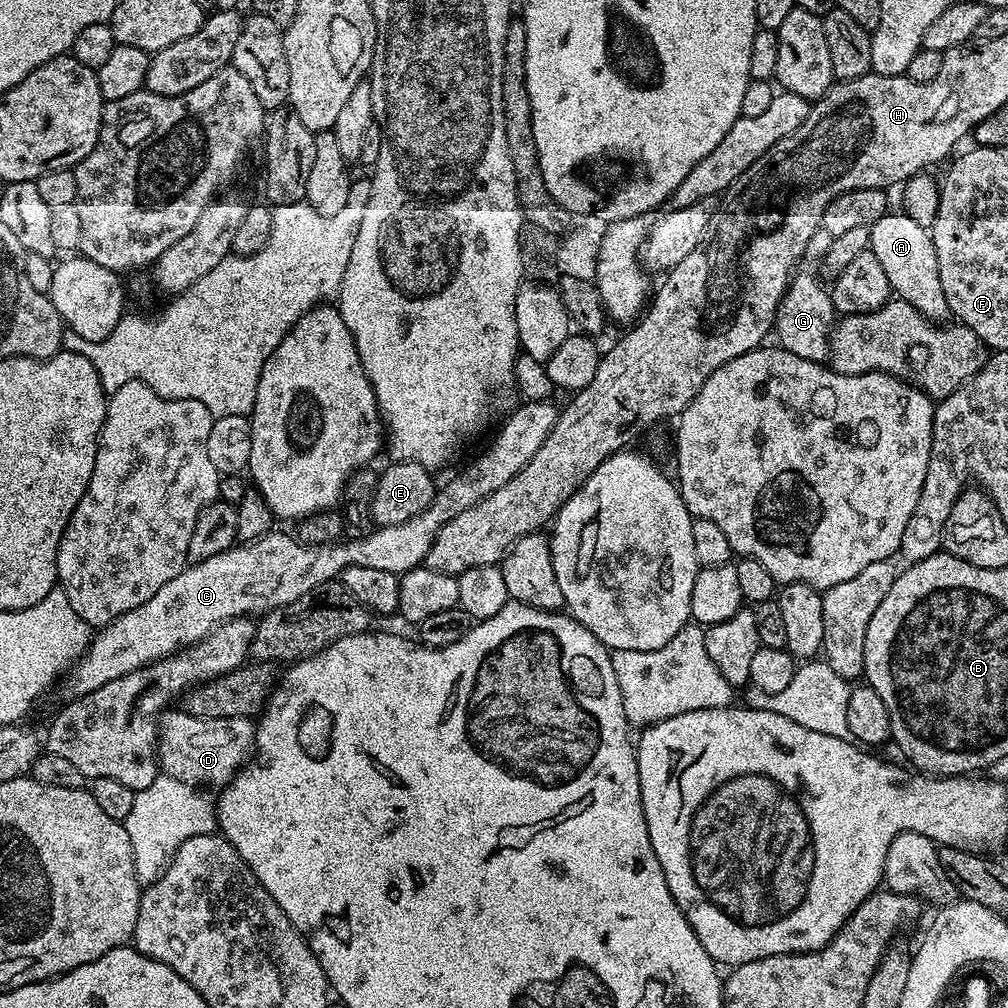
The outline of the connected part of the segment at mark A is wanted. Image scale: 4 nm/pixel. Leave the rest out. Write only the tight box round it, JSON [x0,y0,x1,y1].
[868,210,952,322]

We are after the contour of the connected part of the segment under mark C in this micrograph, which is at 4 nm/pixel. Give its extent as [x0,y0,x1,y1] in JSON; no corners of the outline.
[59,400,558,701]

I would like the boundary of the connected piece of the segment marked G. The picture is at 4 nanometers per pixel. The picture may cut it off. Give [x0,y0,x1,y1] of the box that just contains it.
[774,275,838,364]

